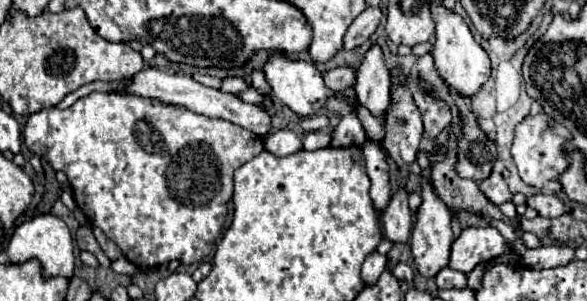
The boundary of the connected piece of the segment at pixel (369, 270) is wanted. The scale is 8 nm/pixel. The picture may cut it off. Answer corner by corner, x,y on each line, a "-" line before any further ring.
376,251
370,253
366,257
366,261
362,263
362,281
366,285
374,285
380,279
380,275
382,275
384,269
386,269
386,257
380,255
380,253
376,253

